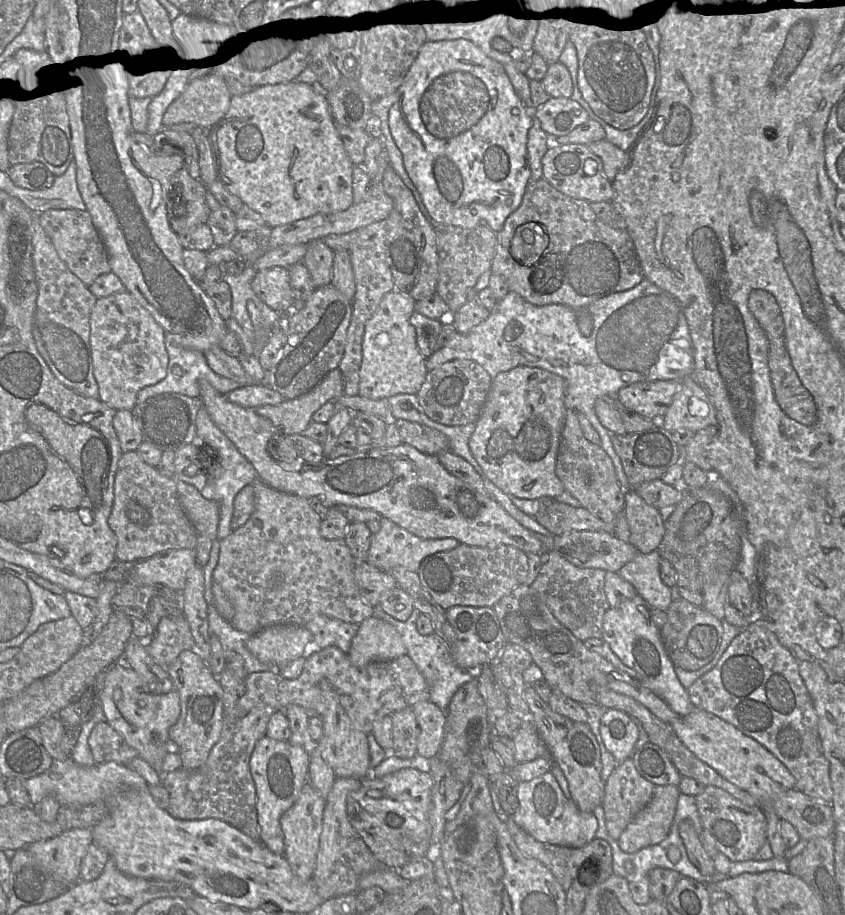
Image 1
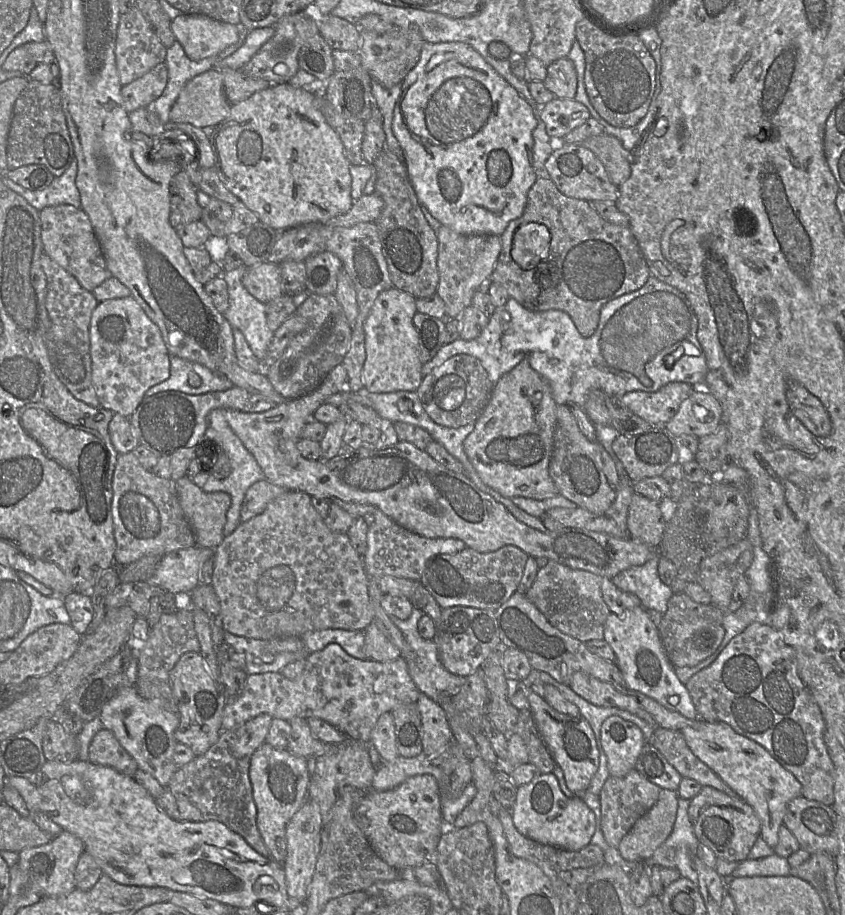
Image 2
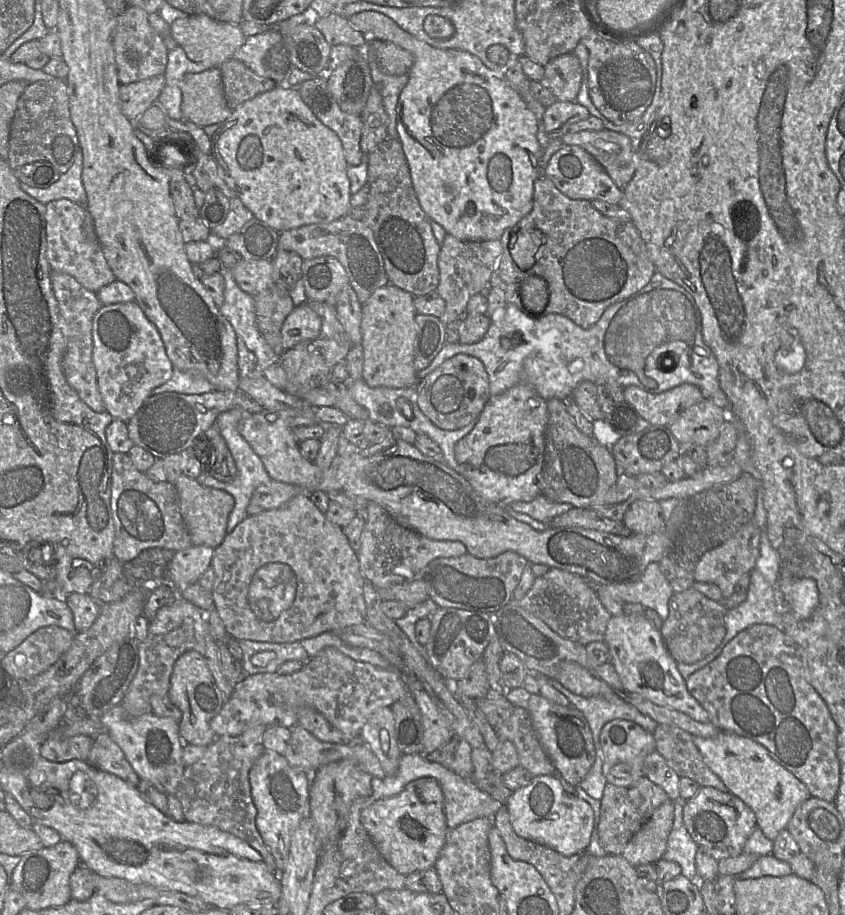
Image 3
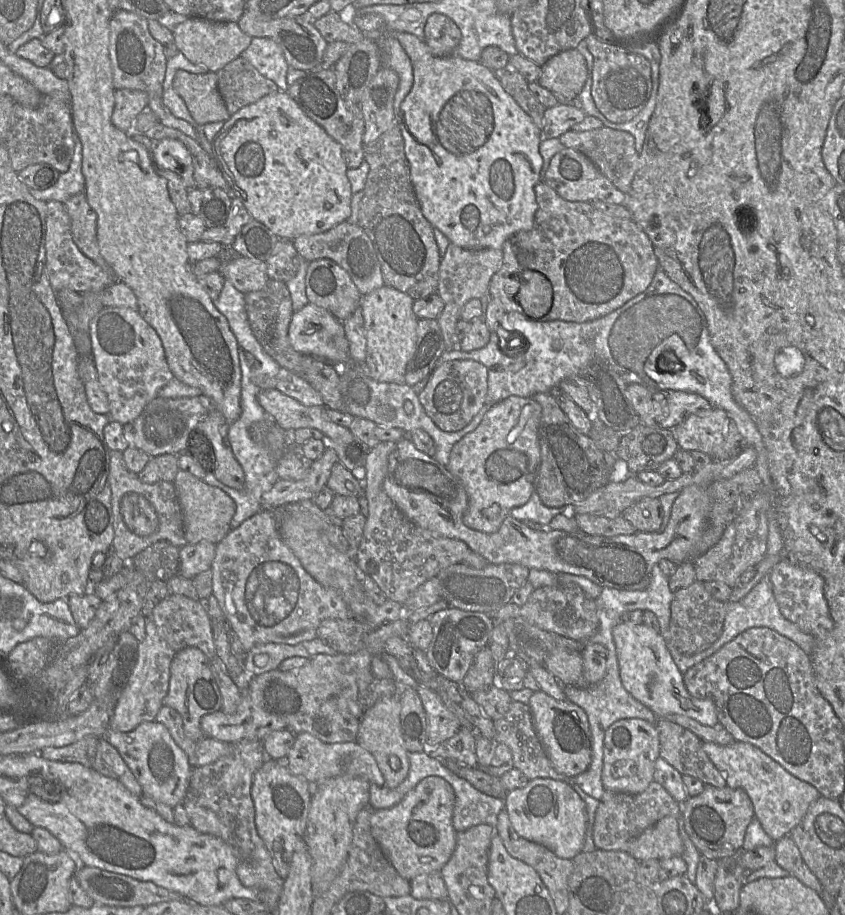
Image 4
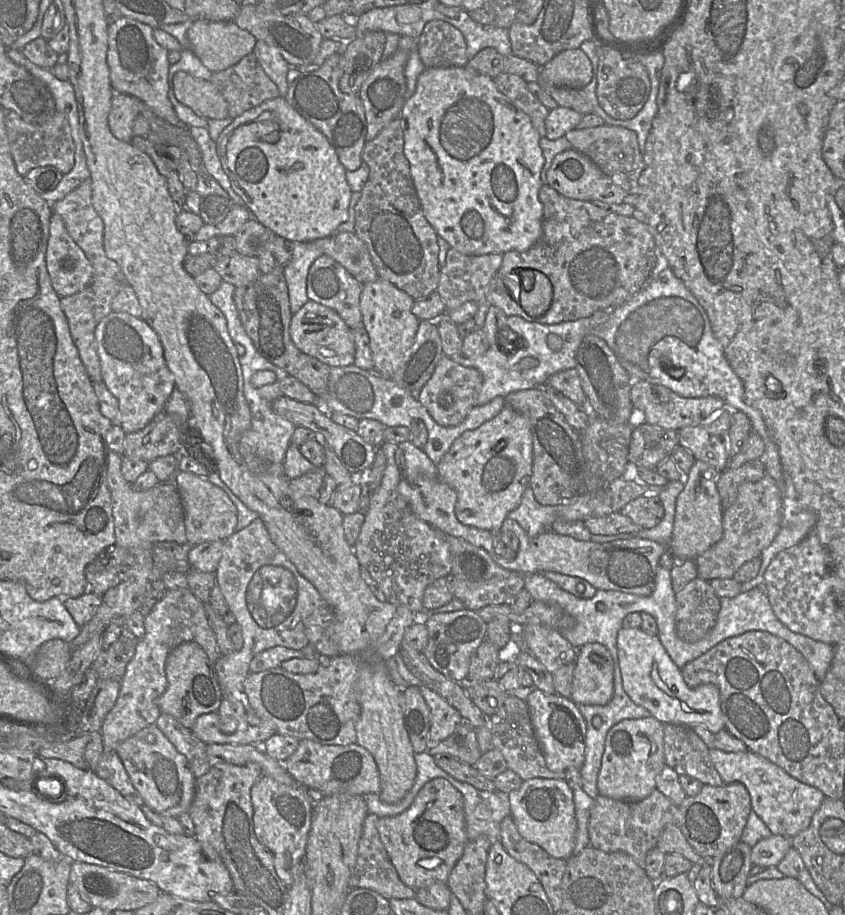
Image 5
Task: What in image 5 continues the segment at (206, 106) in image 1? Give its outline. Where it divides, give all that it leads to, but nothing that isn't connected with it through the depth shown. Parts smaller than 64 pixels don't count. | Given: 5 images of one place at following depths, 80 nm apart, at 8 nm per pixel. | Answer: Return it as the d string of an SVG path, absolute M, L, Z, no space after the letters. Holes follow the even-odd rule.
M179 71L175 74L173 83L176 99L191 108L198 116L206 119L228 117L228 104L210 80Z

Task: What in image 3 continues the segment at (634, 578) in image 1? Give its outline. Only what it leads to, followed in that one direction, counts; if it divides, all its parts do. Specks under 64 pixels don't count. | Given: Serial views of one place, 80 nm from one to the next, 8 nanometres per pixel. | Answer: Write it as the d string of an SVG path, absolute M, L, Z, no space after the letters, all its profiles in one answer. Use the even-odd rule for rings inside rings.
M650 563L636 582L604 585L604 591L618 602L637 603L656 611L662 621L669 615L669 600L674 594L658 563Z

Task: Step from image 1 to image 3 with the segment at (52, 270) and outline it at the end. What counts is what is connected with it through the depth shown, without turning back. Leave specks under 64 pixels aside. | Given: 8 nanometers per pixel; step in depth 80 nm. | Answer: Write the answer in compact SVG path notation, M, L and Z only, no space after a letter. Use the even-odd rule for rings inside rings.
M51 272L51 286L57 300L58 309L66 325L68 345L62 360L62 369L68 384L77 392L81 400L97 413L106 410L97 385L94 366L92 320L101 306L97 294L82 287L72 276Z

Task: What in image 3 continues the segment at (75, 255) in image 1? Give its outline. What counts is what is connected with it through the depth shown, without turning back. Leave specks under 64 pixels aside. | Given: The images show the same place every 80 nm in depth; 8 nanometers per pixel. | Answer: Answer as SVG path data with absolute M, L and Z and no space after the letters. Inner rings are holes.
M67 199L45 205L46 258L52 271L72 276L85 289L96 293L116 280L94 231L94 223L85 205Z

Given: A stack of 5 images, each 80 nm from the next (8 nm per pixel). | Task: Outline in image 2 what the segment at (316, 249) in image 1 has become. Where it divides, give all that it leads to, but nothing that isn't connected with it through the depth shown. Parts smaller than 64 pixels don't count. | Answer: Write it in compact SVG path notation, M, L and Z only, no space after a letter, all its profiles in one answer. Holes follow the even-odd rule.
M321 252L309 256L305 261L306 291L309 294L334 294L337 278L342 269L341 260L332 252Z

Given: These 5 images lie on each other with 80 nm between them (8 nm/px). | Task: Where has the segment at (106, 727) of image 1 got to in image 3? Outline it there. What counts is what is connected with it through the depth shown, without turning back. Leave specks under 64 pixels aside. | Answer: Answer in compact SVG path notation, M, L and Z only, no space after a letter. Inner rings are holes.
M106 730L93 739L87 761L99 770L114 774L132 786L138 786L139 776Z

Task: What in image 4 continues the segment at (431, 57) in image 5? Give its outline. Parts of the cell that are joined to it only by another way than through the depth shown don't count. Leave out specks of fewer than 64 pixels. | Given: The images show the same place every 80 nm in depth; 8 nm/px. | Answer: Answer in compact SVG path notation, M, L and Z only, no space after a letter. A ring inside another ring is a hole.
M431 14L424 28L424 41L436 57L452 55L461 40L457 25L447 16Z

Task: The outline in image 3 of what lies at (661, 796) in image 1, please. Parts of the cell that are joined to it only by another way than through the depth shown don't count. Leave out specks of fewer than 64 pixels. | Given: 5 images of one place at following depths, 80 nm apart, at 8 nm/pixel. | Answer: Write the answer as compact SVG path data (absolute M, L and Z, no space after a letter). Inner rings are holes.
M668 798L631 838L622 856L633 866L663 859L674 823L674 801Z

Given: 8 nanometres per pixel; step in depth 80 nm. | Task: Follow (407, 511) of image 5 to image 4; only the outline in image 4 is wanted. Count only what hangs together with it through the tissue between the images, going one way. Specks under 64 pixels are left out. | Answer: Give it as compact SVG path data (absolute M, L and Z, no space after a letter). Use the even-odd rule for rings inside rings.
M383 441L372 448L366 458L365 496L368 516L361 542L352 555L359 569L373 579L386 598L404 604L421 584L466 556L465 542L434 535L411 522L383 490L387 473L388 456L396 442Z

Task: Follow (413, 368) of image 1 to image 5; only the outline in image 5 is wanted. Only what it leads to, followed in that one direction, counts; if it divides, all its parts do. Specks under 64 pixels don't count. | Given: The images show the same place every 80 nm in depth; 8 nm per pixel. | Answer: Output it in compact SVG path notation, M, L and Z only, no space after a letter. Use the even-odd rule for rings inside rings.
M383 279L362 285L362 322L369 335L373 371L382 377L392 378L414 343L420 321L411 311L413 303L410 295Z

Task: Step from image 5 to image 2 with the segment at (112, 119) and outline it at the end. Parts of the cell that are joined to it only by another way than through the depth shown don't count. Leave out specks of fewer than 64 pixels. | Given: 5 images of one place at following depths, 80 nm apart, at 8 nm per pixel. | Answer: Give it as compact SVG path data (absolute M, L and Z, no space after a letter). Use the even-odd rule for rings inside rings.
M165 62L158 64L142 77L122 87L124 107L128 113L146 108L163 93L168 82L168 69Z

